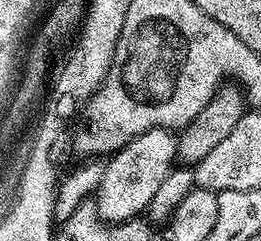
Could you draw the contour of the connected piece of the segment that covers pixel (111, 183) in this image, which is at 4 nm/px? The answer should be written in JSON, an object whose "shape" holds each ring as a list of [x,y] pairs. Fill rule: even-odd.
{"shape":[[[150,130],[110,155],[103,166],[103,179],[97,191],[99,217],[108,224],[138,219],[146,211],[157,188],[169,176],[177,156],[177,138],[169,130]]]}

